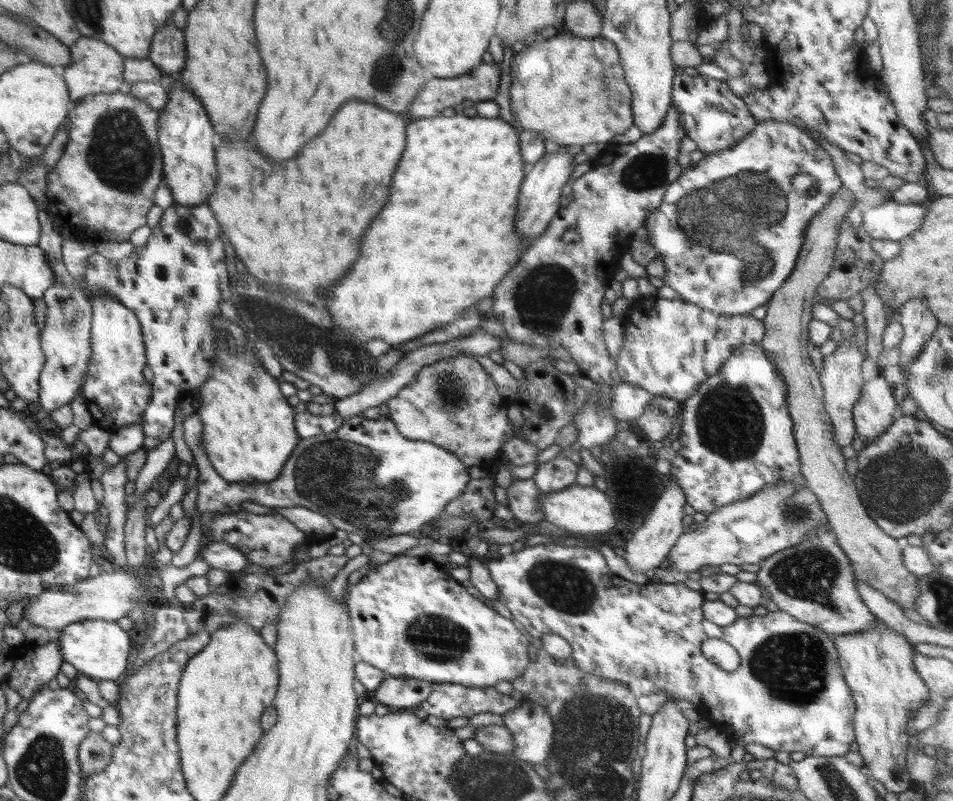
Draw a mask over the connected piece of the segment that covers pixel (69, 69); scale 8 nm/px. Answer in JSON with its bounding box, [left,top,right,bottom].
[63,36,125,103]

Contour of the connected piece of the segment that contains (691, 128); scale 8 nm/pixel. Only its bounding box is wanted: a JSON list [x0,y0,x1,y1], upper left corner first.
[671,72,757,158]

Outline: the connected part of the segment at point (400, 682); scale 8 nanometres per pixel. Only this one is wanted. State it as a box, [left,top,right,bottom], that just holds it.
[370,677,431,710]

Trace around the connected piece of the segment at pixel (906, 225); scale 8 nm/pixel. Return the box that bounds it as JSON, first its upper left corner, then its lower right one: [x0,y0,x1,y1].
[863,202,926,242]

